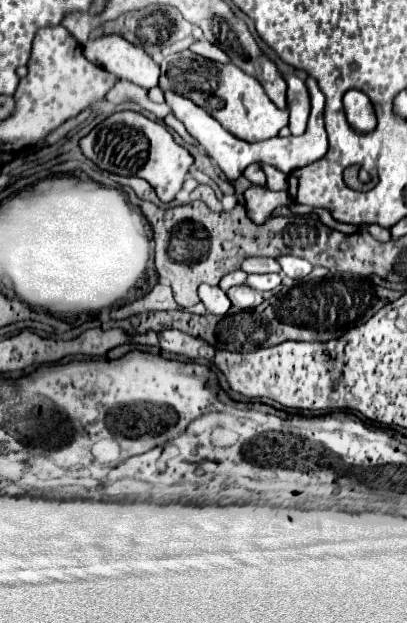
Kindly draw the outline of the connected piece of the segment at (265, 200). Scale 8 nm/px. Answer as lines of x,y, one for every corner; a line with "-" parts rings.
252,185
246,193
244,193
244,199
246,199
246,209
250,213
250,217
256,221
256,223
264,223
272,211
280,205
288,205
290,201
290,195
288,191
271,191
266,187
256,187

